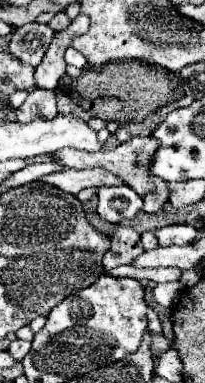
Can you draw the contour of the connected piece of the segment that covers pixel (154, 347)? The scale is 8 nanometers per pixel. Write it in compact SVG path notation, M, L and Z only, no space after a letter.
M150 332L150 350L152 350L152 356L154 356L154 358L156 358L158 354L164 354L168 348L170 348L170 340L168 340L164 334Z

